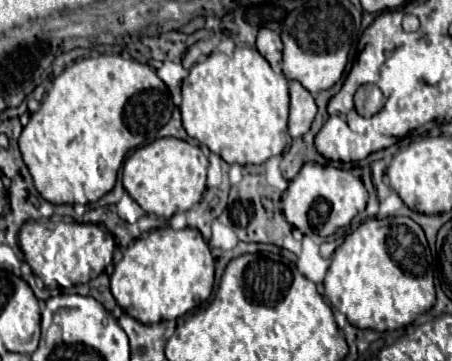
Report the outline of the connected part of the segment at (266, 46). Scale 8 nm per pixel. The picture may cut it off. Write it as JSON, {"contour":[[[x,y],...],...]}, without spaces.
{"contour":[[[262,28],[256,38],[256,50],[270,62],[270,66],[280,72],[280,60],[282,60],[282,42],[280,36],[268,28]]]}

